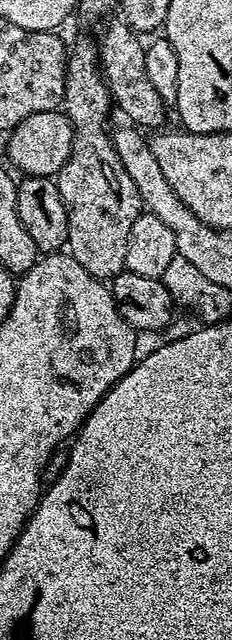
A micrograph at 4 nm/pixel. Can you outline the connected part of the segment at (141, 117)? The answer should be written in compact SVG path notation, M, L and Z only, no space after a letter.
M123 20L112 21L98 37L100 50L100 68L104 71L104 81L108 84L108 92L112 94L115 108L121 109L133 126L141 130L161 128L164 121L166 103L154 91L154 83L150 83L150 75L146 75L146 45L143 40Z

